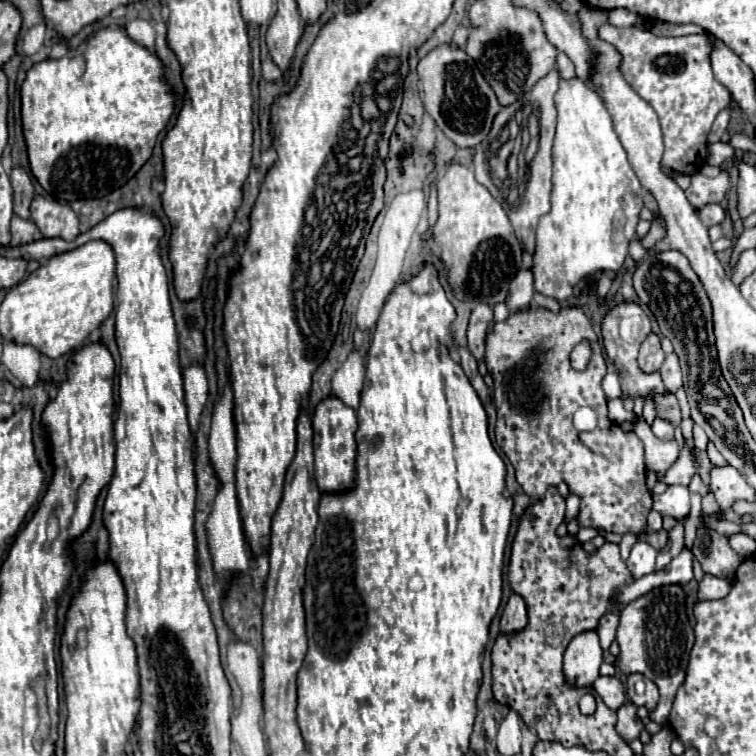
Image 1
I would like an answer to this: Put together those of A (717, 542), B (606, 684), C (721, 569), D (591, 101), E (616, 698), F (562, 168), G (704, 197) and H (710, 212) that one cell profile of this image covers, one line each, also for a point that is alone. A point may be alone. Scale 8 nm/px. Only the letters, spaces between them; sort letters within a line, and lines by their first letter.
A C
B E
D F
G
H

